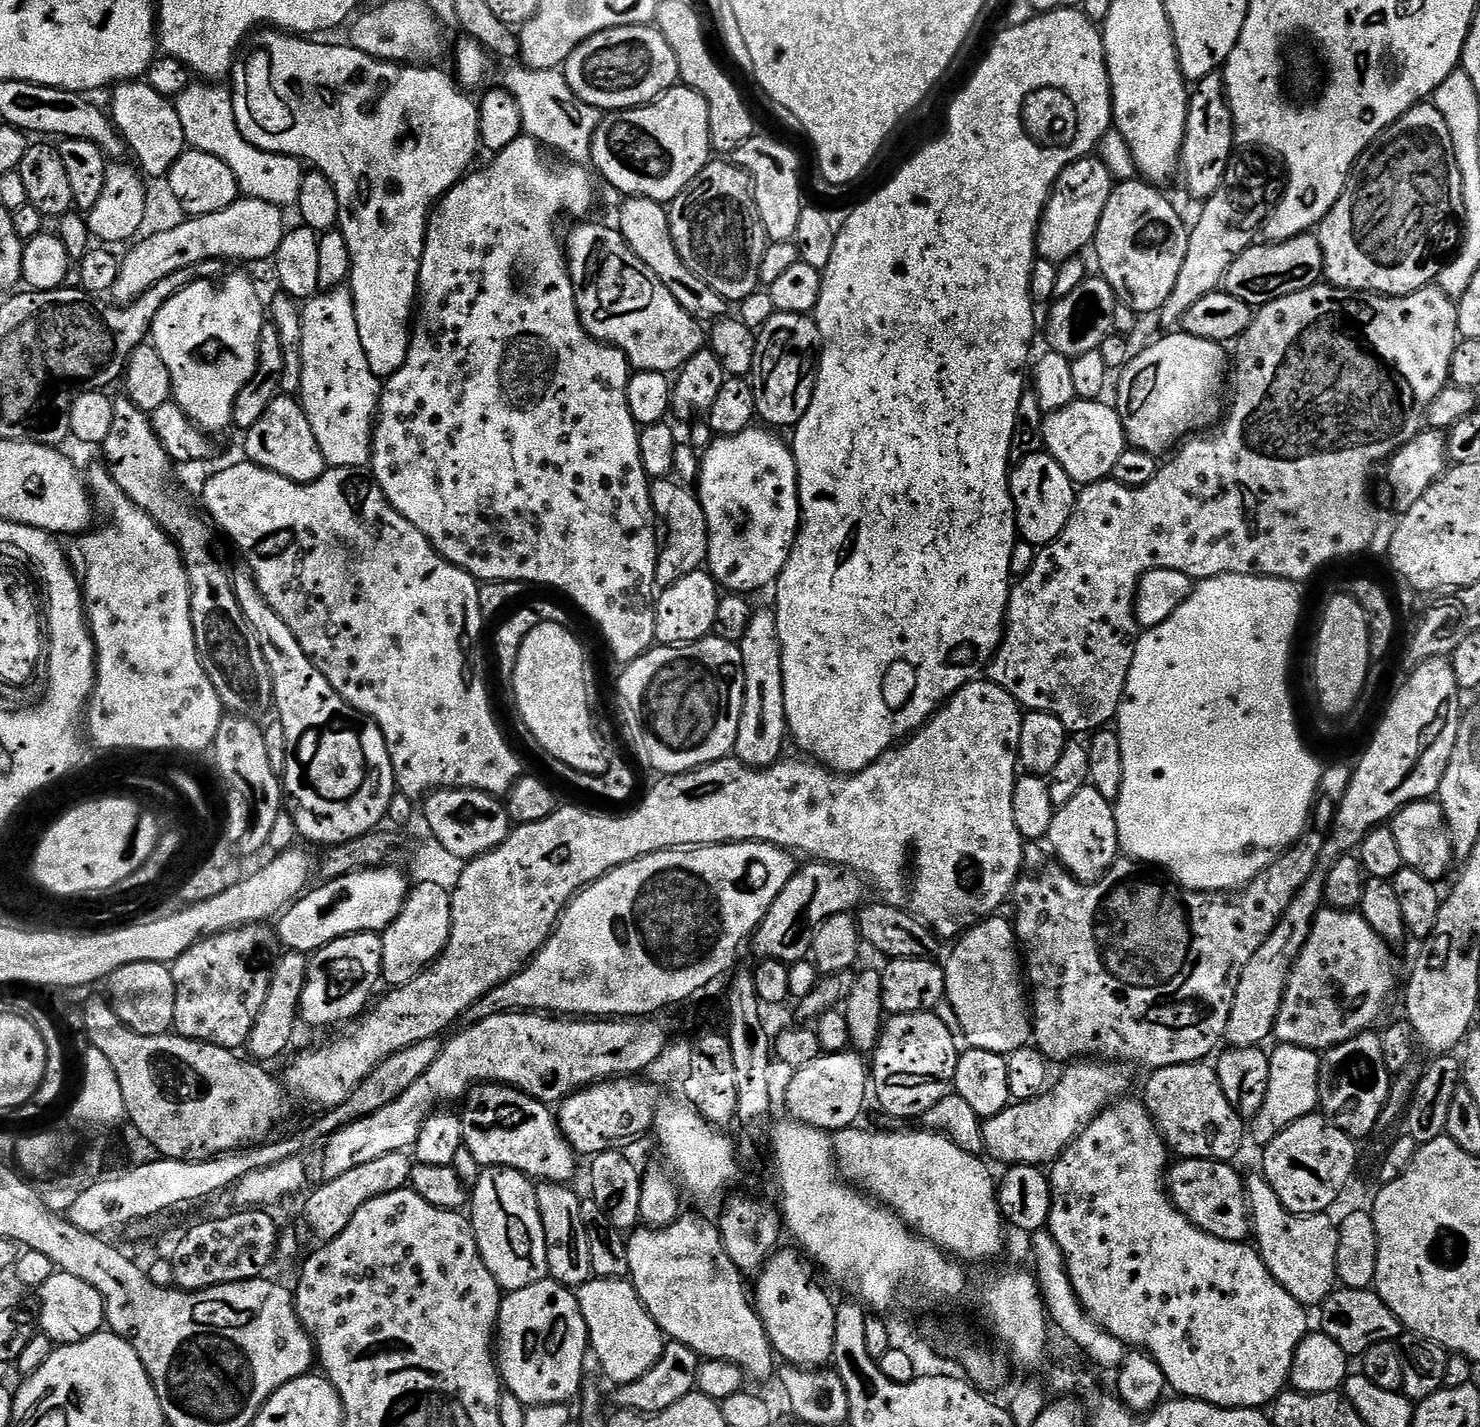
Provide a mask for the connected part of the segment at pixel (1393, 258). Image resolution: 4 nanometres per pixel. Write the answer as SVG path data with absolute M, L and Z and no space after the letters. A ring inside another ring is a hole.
M1431 102L1416 104L1402 118L1394 121L1384 133L1372 143L1372 147L1360 155L1360 160L1352 175L1349 176L1338 202L1326 214L1318 225L1318 235L1322 254L1324 255L1323 279L1335 288L1345 288L1351 292L1371 292L1377 296L1409 296L1411 292L1417 292L1429 287L1439 277L1440 269L1446 261L1459 249L1464 232L1464 199L1462 198L1462 174L1458 170L1458 162L1454 162L1454 146L1450 142L1450 130L1446 130L1446 118L1438 114L1436 105Z

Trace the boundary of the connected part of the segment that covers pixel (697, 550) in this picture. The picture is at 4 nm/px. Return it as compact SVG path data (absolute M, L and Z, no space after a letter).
M656 478L650 484L652 509L656 511L657 521L662 525L662 547L656 557L656 583L661 589L669 588L678 578L703 569L708 558L708 514L700 505L700 497L684 484L675 484L672 478Z

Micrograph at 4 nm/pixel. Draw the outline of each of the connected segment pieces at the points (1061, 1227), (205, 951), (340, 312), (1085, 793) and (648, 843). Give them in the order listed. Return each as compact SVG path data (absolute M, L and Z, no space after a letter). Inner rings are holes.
M1121 1098L1104 1108L1090 1126L1071 1146L1055 1161L1050 1168L1052 1181L1052 1206L1048 1219L1047 1231L1051 1232L1054 1242L1064 1255L1064 1265L1074 1286L1074 1294L1082 1302L1082 1306L1092 1315L1107 1332L1114 1334L1126 1346L1136 1350L1149 1352L1158 1362L1162 1374L1166 1378L1168 1388L1177 1397L1189 1400L1201 1400L1219 1408L1255 1408L1263 1409L1289 1387L1292 1374L1292 1363L1298 1346L1310 1331L1305 1305L1299 1304L1286 1289L1279 1284L1264 1265L1264 1259L1251 1243L1235 1244L1222 1238L1214 1238L1192 1223L1176 1208L1172 1202L1169 1189L1166 1187L1166 1173L1170 1168L1170 1149L1164 1143L1159 1128L1152 1120L1147 1108L1139 1099Z
M268 922L206 936L190 946L186 954L170 965L176 987L175 1031L191 1040L243 1049L254 1030L262 1002L266 1002L266 990L270 990L275 948L278 948L276 929Z
M348 286L320 292L303 305L300 313L302 326L301 386L298 399L304 408L310 427L314 430L318 446L325 462L333 468L363 469L372 458L372 429L380 406L381 377L370 370L366 350L362 350L362 338L358 334L358 318L354 310L352 289Z
M1090 786L1078 790L1078 794L1074 794L1074 798L1070 798L1070 802L1066 802L1066 806L1057 808L1056 817L1050 826L1046 840L1047 843L1052 843L1057 858L1061 860L1057 861L1065 872L1069 872L1075 880L1080 880L1083 884L1095 884L1097 880L1101 880L1108 873L1110 866L1116 863L1121 855L1116 809L1113 801L1102 798L1102 794L1098 794L1098 790L1094 790Z
M977 678L970 684L962 685L915 735L905 739L899 746L889 748L869 768L863 768L861 772L851 774L833 772L831 768L826 768L823 764L815 763L808 758L799 758L800 760L784 758L768 768L750 768L741 760L725 758L716 760L712 764L704 764L693 772L682 772L678 776L665 775L663 778L657 779L660 781L649 790L648 797L633 812L628 812L625 816L599 816L598 813L587 812L584 808L564 808L564 806L560 806L557 807L554 814L550 814L550 818L542 818L542 822L515 825L509 831L507 838L493 852L487 852L465 863L462 876L456 888L451 891L452 909L450 910L450 918L452 925L450 926L450 938L446 942L442 954L432 963L432 966L417 974L410 982L393 987L389 991L392 992L389 996L382 997L380 1001L377 999L375 1001L375 1004L377 1003L376 1009L374 1009L374 1004L371 1011L361 1015L349 1027L353 1028L345 1036L340 1036L337 1040L322 1045L321 1048L312 1048L309 1052L294 1057L289 1062L284 1076L282 1075L283 1083L293 1093L296 1091L298 1095L305 1096L310 1103L317 1104L320 1110L342 1106L342 1102L346 1102L350 1098L350 1094L354 1094L354 1090L358 1090L358 1086L362 1086L362 1082L366 1082L366 1078L370 1078L372 1071L382 1062L386 1062L386 1058L390 1058L423 1040L437 1039L441 1035L439 1032L446 1031L451 1024L455 1025L465 1010L474 1006L474 1002L478 1002L478 998L490 994L490 990L494 990L500 984L505 984L509 978L519 974L530 963L532 957L539 952L541 946L550 939L552 931L556 929L556 924L560 920L560 915L568 907L569 900L576 893L583 888L587 888L589 884L593 884L595 880L601 880L607 872L613 872L618 866L648 856L652 852L663 852L666 848L686 848L701 844L759 842L761 844L773 844L779 848L787 848L793 854L805 852L808 858L813 861L838 864L841 868L848 869L849 872L859 874L871 887L873 884L884 895L881 896L883 903L910 914L915 920L920 920L931 932L935 932L945 941L955 941L957 937L967 932L969 928L973 928L974 925L979 924L980 921L988 919L989 916L997 915L1001 911L1000 907L1007 900L1009 903L1010 897L1016 891L1016 882L1025 871L1024 847L1026 847L1026 841L1014 822L1014 786L1018 779L1018 757L1024 718L1025 713L1022 711L1020 703L1006 689L995 684L993 680Z

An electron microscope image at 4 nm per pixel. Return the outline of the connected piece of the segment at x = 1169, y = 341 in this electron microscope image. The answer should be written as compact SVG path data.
M1183 330L1164 335L1168 336L1162 337L1157 344L1152 344L1141 352L1139 349L1126 367L1119 369L1120 381L1116 384L1116 400L1114 399L1114 407L1120 413L1127 443L1143 452L1151 452L1157 458L1163 457L1163 452L1171 453L1189 434L1203 433L1208 430L1204 428L1210 427L1212 423L1215 425L1221 419L1226 408L1224 371L1227 368L1229 371L1230 368L1229 361L1228 364L1224 361L1223 343L1194 338Z

